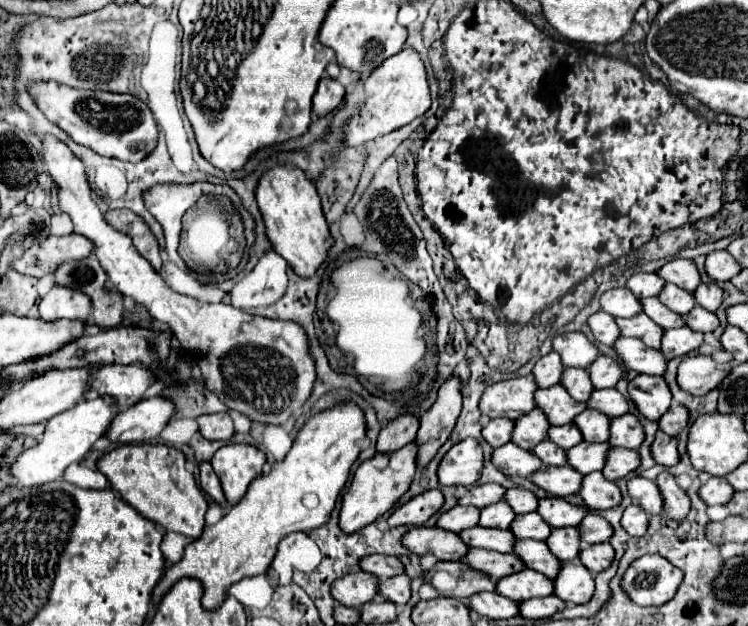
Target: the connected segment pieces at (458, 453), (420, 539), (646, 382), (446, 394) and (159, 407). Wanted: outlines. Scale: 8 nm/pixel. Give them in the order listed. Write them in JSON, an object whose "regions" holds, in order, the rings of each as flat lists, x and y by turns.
{"regions":[[[477,440,457,442,441,460,437,478,441,486,471,486,477,482,483,466,483,450]],[[417,526,405,532,401,544,413,554,433,554,437,560,461,560,461,554,469,550,461,538,457,538,457,534,425,526]],[[639,374,629,382,627,392,637,410,649,420,661,418,661,414,671,406,671,392,663,376]],[[459,376,447,378,437,392,435,404,421,416,421,428,415,442,419,444,417,466,425,468,435,452,445,444,461,412,461,380]],[[153,396,137,402,113,420,107,438,113,444,141,444,157,438,175,414,175,402,167,396]]]}

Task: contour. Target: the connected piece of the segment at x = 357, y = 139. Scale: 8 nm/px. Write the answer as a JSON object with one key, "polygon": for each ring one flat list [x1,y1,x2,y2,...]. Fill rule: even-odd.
{"polygon":[[403,48,399,54,395,54,393,58,387,58,381,66,377,66,365,80,365,92,367,92,367,100,363,108,343,124,345,146,361,146,367,140,385,136,413,122,415,118,423,116,431,106,425,68,419,54,413,52,413,48]]}

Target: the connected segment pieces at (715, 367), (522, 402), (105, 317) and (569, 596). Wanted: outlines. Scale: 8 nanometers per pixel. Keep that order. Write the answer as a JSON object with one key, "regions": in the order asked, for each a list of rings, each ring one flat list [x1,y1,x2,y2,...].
{"regions":[[[687,356,677,368,677,384,693,396,705,396,721,378,725,378,729,364,717,364,711,356]],[[521,376,511,380,501,380,491,386,487,386,485,394,479,400,479,408,485,420,491,418,509,418,515,420,521,414,533,410,533,390,537,384,533,382,533,376]],[[95,256,81,262,65,262,55,272,57,284,81,290,91,296,93,320,99,328,119,328,125,310,123,296,109,284,105,270]],[[561,562,559,574,553,578,553,596,565,604,585,604,595,592,595,580,581,564]]]}

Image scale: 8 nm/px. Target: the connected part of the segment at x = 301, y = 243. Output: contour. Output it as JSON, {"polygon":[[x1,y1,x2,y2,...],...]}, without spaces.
{"polygon":[[279,164,259,178,255,198,263,214,265,230,273,250,289,262,295,274,315,274,315,270,327,258,327,250,331,248,333,238,329,234,329,226,325,226,325,218,321,218,321,200,317,198,313,182,301,168,293,164]]}

